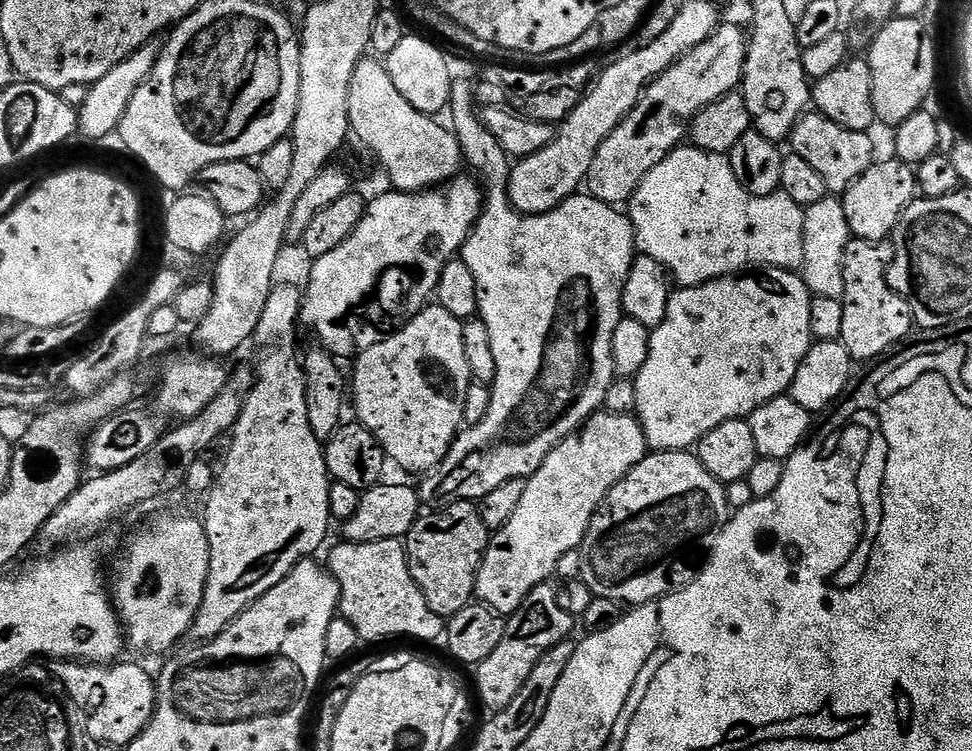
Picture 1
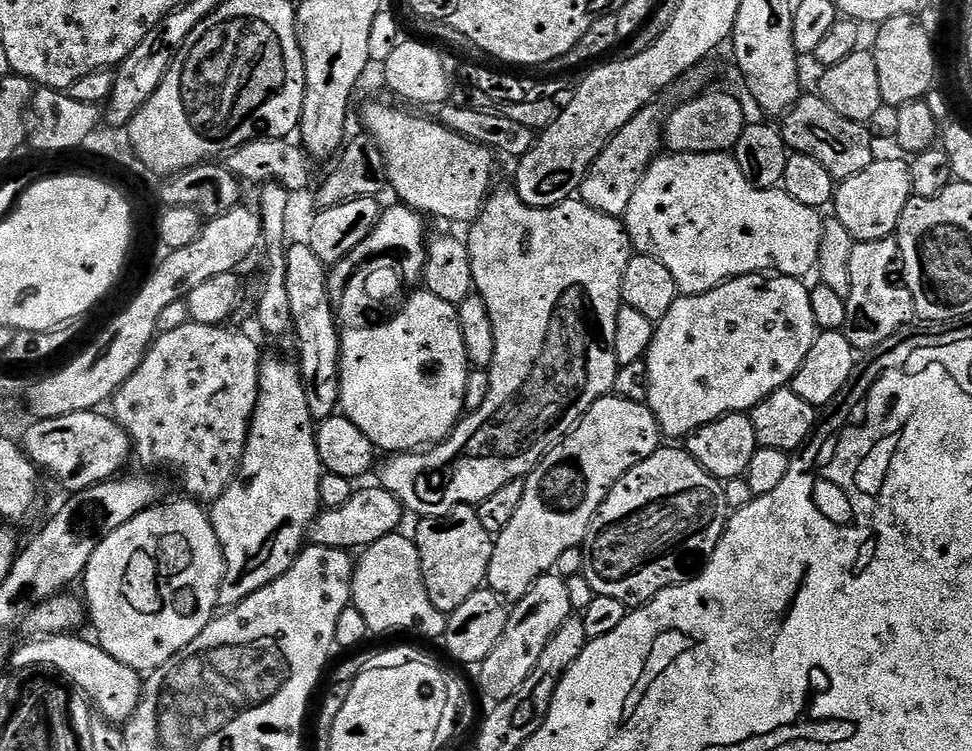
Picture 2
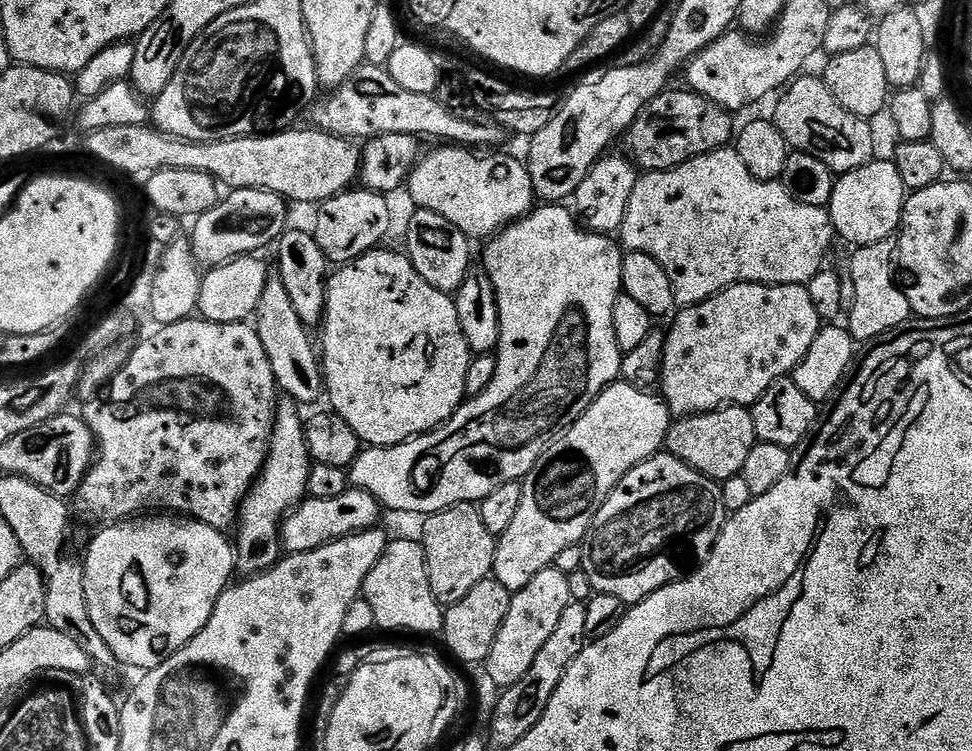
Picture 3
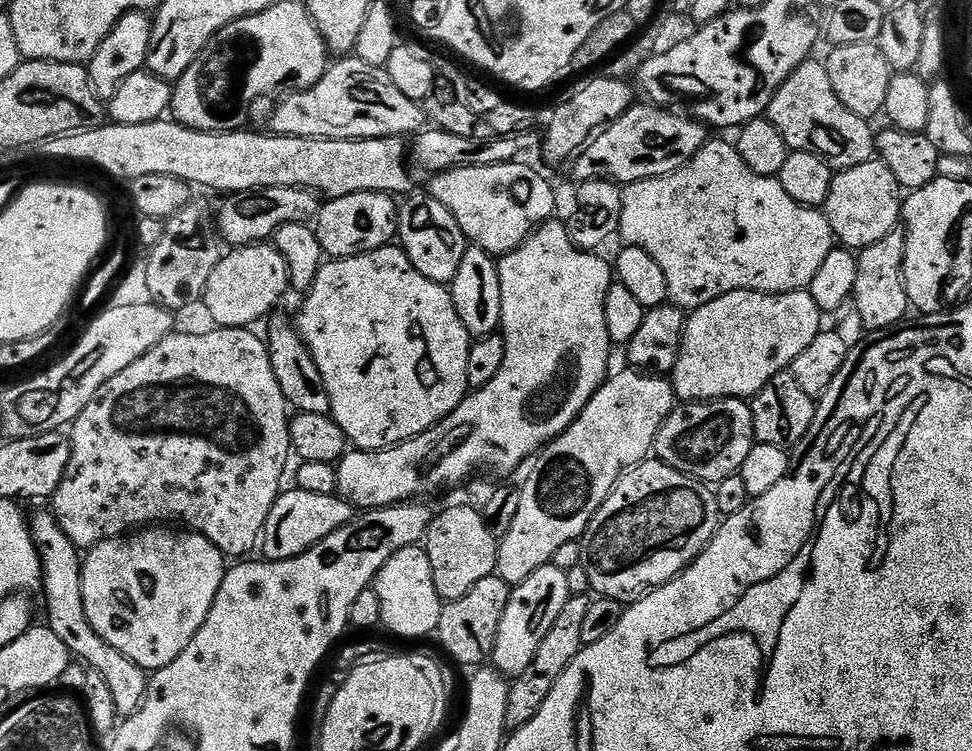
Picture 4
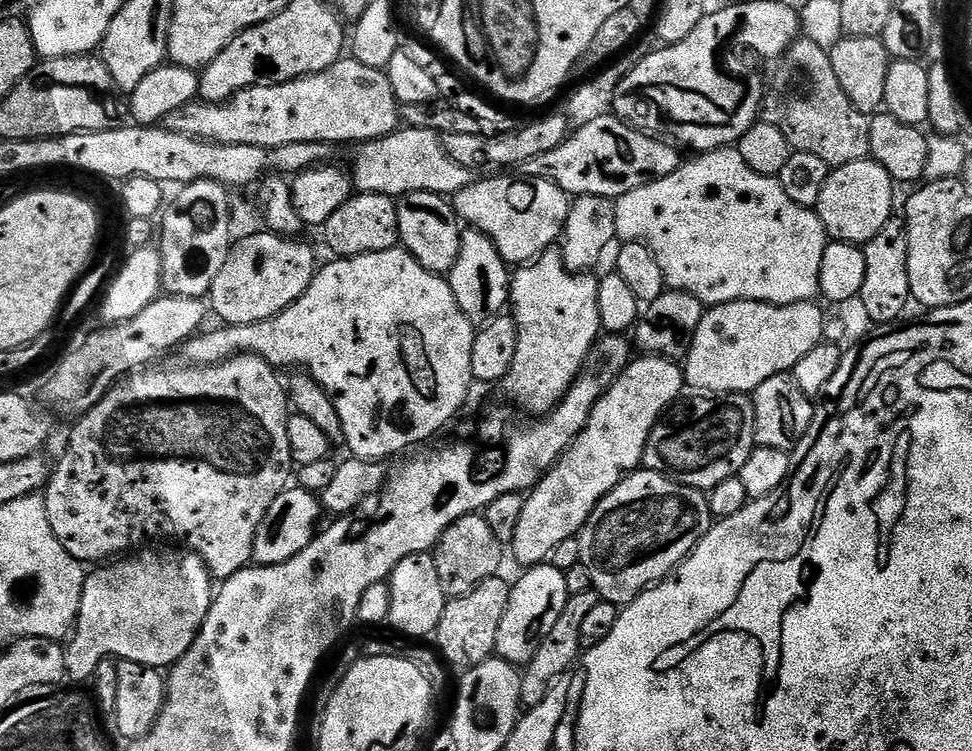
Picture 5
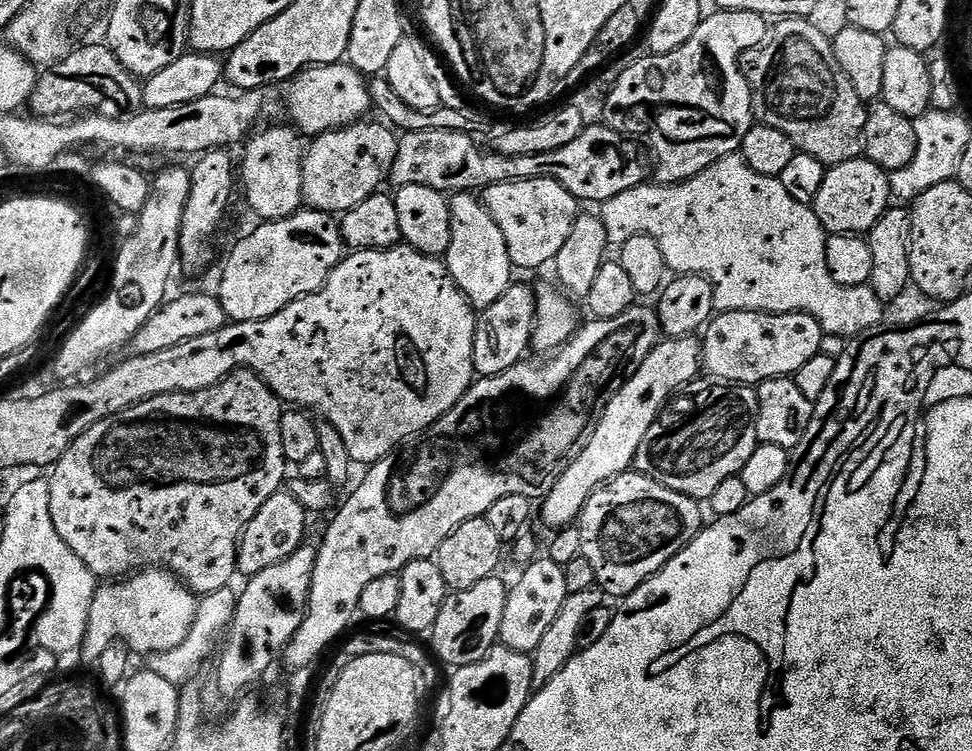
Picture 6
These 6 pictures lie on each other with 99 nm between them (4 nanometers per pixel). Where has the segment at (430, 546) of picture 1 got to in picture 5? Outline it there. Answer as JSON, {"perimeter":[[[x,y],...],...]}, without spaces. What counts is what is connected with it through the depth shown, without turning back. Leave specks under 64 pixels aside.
{"perimeter":[[[473,514],[458,518],[449,526],[437,542],[434,549],[438,579],[442,582],[445,597],[451,598],[470,594],[474,586],[486,582],[486,578],[497,575],[501,571],[500,563],[506,560],[506,548],[494,538],[490,526],[486,526],[483,515]]]}

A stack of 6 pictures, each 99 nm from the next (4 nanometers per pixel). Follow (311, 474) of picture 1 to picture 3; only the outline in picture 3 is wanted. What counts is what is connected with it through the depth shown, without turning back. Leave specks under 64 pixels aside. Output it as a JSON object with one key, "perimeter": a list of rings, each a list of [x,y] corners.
{"perimeter":[[[284,398],[277,403],[276,421],[272,427],[272,439],[268,442],[268,457],[264,459],[264,468],[256,477],[256,483],[252,485],[248,497],[240,505],[238,527],[235,529],[235,532],[237,531],[236,538],[234,537],[235,571],[245,577],[266,572],[281,559],[280,526],[284,523],[285,516],[308,496],[308,475],[314,461],[308,455],[308,447],[304,437],[306,420],[305,417],[300,417],[299,411],[301,412],[301,409],[295,400]]]}

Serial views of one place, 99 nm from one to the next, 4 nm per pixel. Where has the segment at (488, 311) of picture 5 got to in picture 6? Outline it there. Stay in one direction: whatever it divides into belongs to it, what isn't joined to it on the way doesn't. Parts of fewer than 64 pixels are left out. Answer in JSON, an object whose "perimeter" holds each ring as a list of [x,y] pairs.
{"perimeter":[[[457,192],[449,199],[450,206],[450,250],[446,257],[448,272],[462,290],[462,294],[472,303],[472,307],[482,310],[494,306],[502,294],[514,283],[514,269],[510,262],[510,250],[506,250],[506,238],[498,230],[498,222],[490,218],[483,199],[471,192]]]}

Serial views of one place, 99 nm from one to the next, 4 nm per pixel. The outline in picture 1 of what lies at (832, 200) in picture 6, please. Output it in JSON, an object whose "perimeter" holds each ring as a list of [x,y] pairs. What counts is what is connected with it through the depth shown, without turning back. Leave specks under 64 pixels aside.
{"perimeter":[[[895,158],[882,160],[872,163],[870,170],[866,170],[866,174],[862,174],[862,178],[858,178],[858,182],[851,184],[842,194],[846,222],[857,240],[878,242],[889,239],[895,233],[900,215],[918,196],[916,168]]]}

